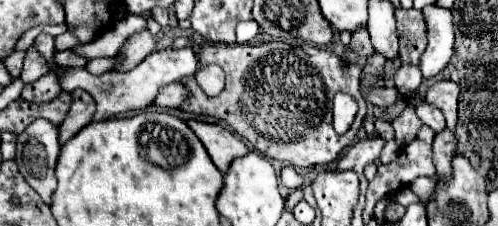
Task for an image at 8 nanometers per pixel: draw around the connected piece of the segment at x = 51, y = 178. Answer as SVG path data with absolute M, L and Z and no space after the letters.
M48 120L32 122L18 136L16 164L26 178L26 182L40 194L42 202L52 204L52 194L56 188L56 162L58 162L58 128Z

